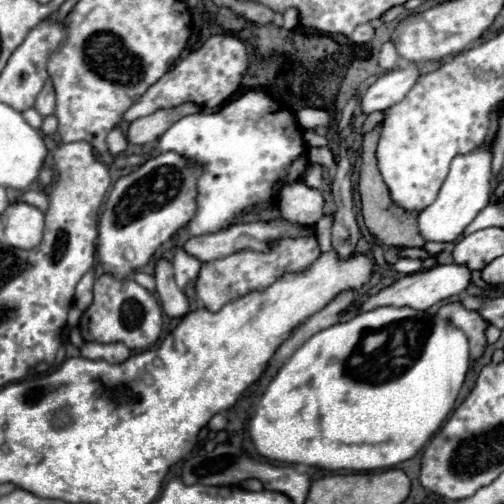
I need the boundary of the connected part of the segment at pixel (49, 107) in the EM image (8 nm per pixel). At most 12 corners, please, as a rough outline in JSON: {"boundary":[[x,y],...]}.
{"boundary":[[44,84],[34,108],[40,116],[54,114],[54,88]]}

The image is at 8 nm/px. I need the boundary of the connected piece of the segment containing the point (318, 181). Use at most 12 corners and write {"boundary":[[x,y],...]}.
{"boundary":[[312,164],[306,184],[322,188],[324,170],[320,164]]}

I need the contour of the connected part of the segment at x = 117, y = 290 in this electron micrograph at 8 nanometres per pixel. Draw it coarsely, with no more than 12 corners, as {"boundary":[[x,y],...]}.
{"boundary":[[102,274],[80,318],[88,342],[146,350],[162,310],[134,280]]}

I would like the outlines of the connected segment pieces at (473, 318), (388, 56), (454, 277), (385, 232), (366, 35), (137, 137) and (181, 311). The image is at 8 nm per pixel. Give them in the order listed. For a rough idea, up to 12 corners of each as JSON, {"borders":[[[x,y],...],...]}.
{"borders":[[[462,302],[444,304],[438,316],[470,342],[470,368],[486,350],[490,326]],[[390,40],[382,44],[378,60],[384,70],[398,62],[396,48]],[[438,264],[402,276],[358,312],[380,306],[430,306],[462,294],[466,264]],[[380,130],[364,134],[360,196],[382,244],[422,248],[418,212],[392,202],[376,162]],[[360,24],[348,36],[352,44],[366,44],[374,36],[370,24]],[[192,102],[138,118],[128,128],[128,142],[158,140],[176,120],[202,108]],[[156,260],[156,292],[170,318],[188,312],[172,262]]]}

